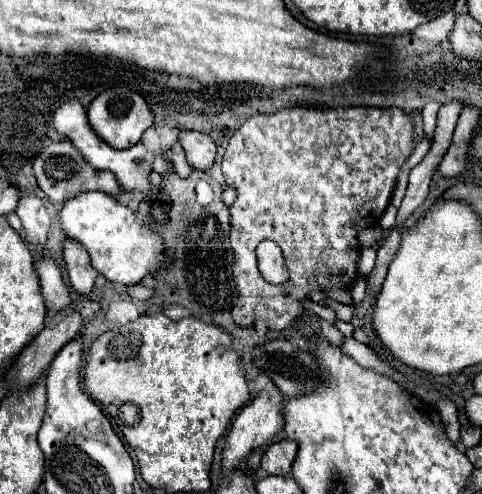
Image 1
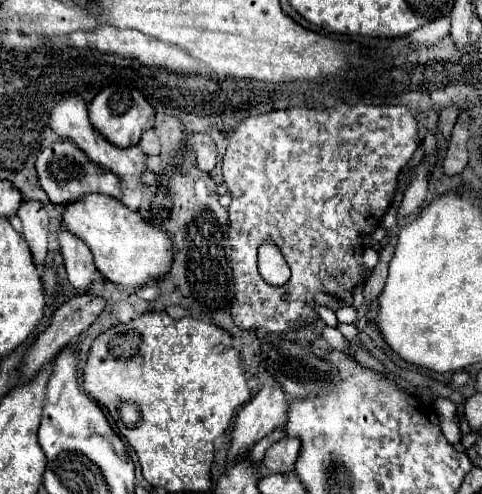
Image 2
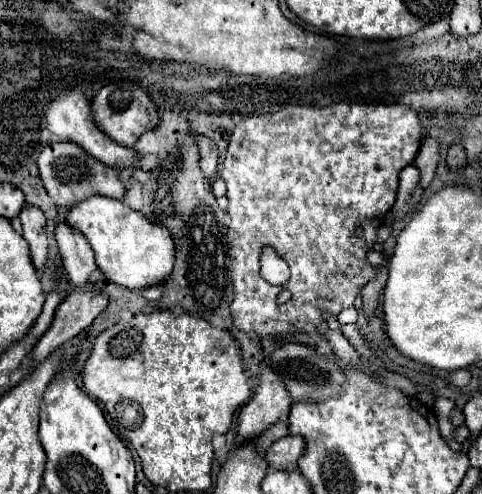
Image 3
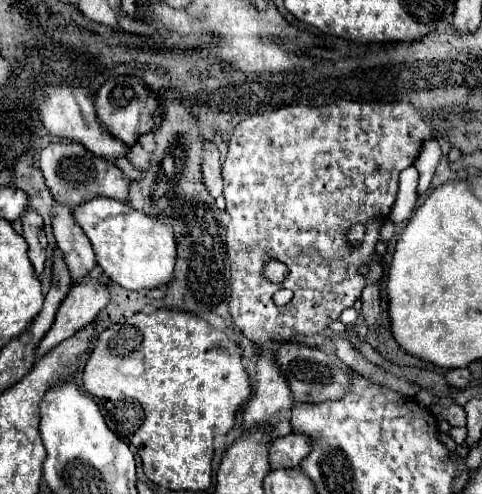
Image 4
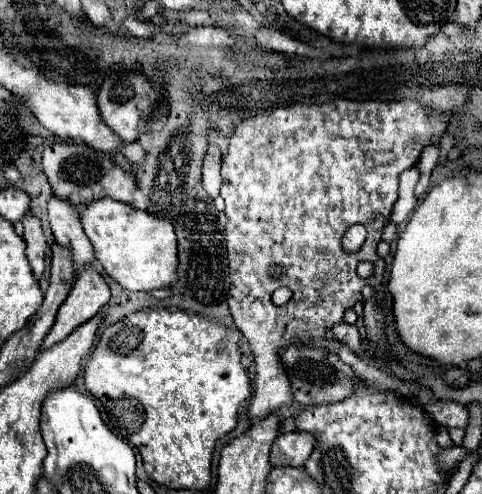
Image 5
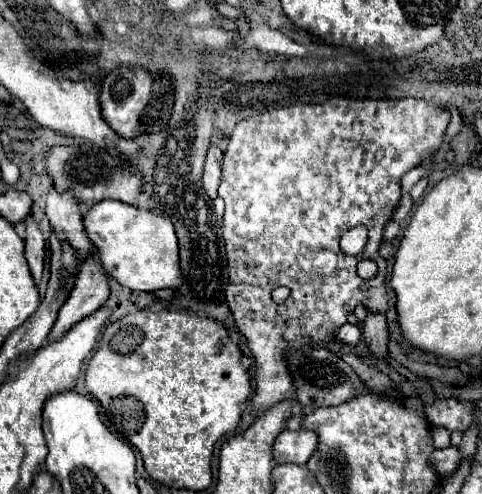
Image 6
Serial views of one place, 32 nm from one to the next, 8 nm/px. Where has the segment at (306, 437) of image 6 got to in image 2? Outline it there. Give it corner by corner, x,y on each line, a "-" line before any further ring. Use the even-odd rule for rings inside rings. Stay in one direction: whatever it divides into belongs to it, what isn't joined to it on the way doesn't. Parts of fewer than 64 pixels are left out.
284,436
280,442
272,444
266,450
266,456
262,462
270,472
292,472
298,452
300,452
300,440

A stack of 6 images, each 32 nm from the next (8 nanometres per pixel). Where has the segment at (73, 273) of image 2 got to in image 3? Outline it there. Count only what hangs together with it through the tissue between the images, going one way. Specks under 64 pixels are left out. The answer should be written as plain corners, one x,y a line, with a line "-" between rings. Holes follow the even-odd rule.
58,210
56,216
56,242
72,286
84,286
90,282
90,274
96,270
94,252
84,236
68,224
66,210

